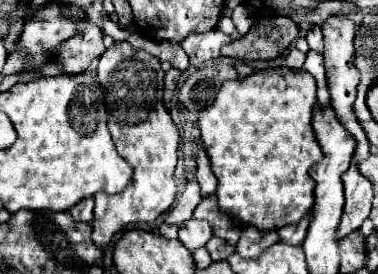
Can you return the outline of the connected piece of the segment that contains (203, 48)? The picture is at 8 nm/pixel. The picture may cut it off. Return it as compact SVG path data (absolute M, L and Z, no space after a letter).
M212 29L208 33L192 33L182 41L184 51L190 57L190 65L194 67L202 67L206 61L210 59L218 59L220 57L220 49L226 43L232 43L236 37L232 35L224 35L218 29Z

